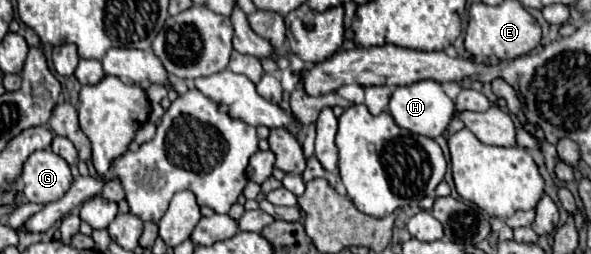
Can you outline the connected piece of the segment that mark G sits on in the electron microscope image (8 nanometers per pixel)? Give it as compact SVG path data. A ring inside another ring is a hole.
M38 150L30 154L22 168L24 196L28 202L50 204L66 194L72 184L70 166L52 150Z

